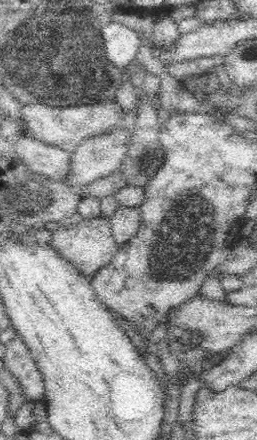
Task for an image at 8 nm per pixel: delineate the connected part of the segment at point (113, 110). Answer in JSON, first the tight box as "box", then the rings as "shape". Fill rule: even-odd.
{"box":[19,100,121,153],"shape":[[[116,100],[63,108],[55,108],[55,106],[47,106],[47,104],[29,103],[21,106],[21,118],[19,120],[22,120],[20,125],[27,136],[40,140],[46,145],[55,145],[73,153],[80,140],[85,137],[102,133],[115,125],[121,125],[119,116],[121,111],[119,110],[119,103]]]}

